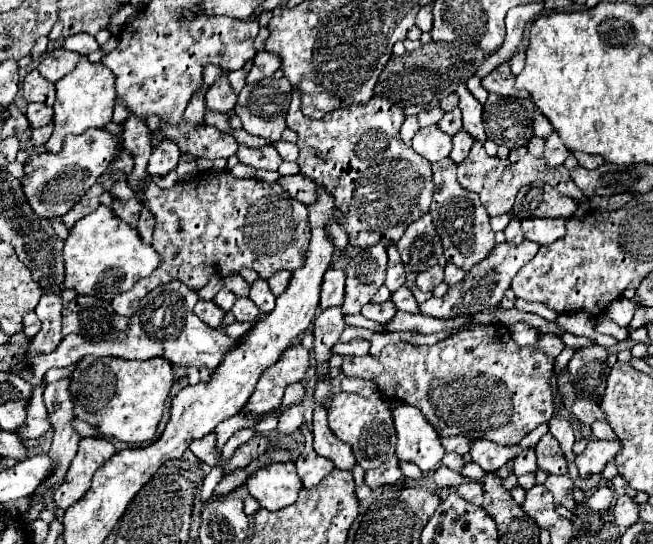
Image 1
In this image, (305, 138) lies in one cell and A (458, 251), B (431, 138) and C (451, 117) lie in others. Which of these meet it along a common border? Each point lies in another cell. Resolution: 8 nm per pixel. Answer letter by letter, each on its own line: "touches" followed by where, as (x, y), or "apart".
A: touches (433, 187)
B: touches (420, 154)
C: apart

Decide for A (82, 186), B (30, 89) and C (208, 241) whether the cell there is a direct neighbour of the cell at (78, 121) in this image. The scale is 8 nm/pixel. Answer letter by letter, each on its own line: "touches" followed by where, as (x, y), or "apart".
A: touches (69, 135)
B: touches (55, 94)
C: apart

